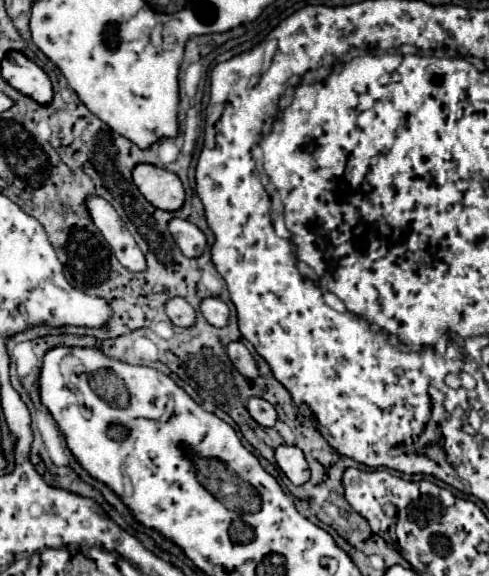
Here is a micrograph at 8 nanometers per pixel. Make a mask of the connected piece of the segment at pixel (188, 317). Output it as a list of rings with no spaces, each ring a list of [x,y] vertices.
[[[168,299],[168,303],[166,303],[166,315],[178,327],[190,327],[194,323],[194,319],[196,319],[196,313],[188,305],[186,299]]]

